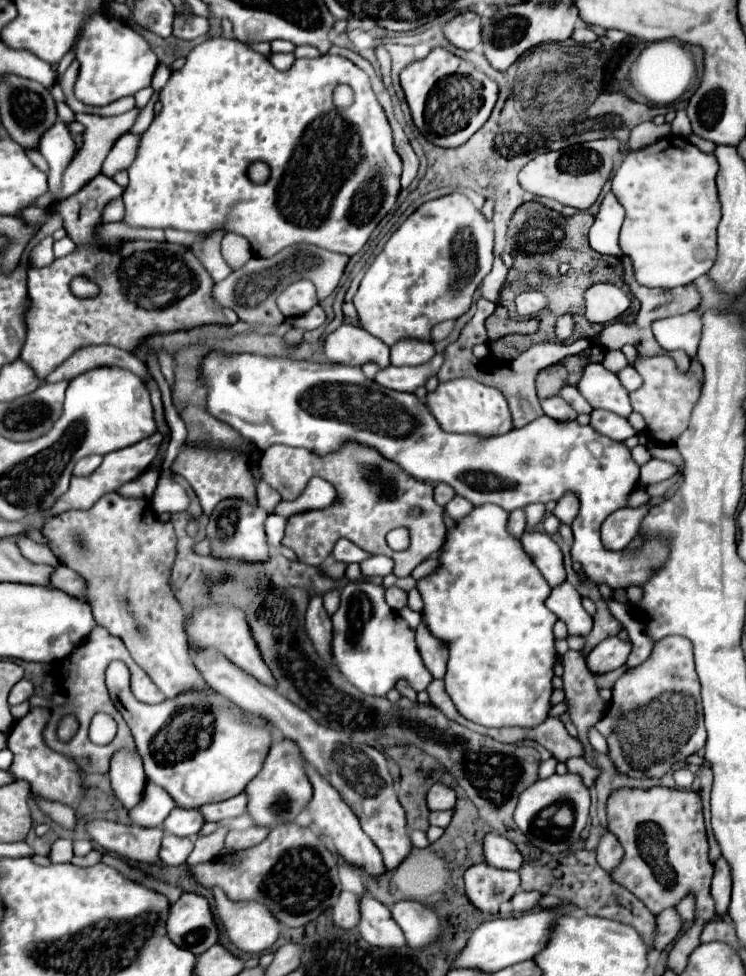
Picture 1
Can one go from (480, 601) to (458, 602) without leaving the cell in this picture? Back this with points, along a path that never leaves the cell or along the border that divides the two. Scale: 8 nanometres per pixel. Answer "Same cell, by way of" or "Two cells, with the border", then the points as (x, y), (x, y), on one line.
Same cell, by way of (469, 603)

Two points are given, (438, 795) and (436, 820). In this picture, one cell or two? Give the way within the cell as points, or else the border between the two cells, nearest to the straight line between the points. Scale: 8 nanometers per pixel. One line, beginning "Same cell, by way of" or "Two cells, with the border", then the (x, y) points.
Two cells, with the border (430, 811), (448, 810), (454, 808)

